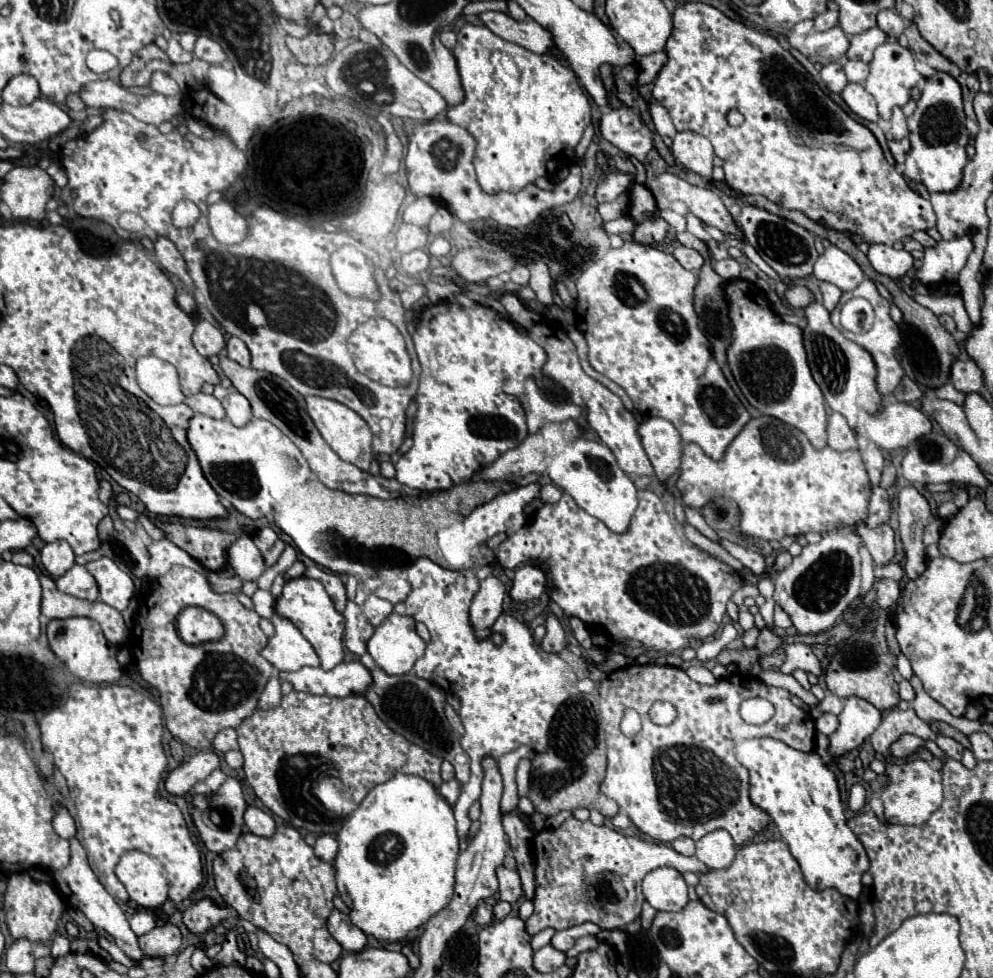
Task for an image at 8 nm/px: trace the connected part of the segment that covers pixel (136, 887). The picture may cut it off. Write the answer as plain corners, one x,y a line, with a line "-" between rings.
130,849
120,857
116,877
126,887
130,899
140,907
162,907
168,899
168,881
156,857

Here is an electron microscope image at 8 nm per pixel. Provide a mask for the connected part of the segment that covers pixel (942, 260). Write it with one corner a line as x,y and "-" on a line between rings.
968,235
954,241
940,241
936,247
926,249
922,267
916,273
916,283
932,285
956,281
970,251
972,241

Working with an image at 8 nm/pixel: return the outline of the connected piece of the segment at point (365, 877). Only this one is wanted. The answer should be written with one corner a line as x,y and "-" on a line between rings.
396,773
390,781
374,787
360,807
344,821
338,833
338,855
334,859
336,885
350,907
352,923
366,935
392,943
418,931
432,915
442,911
454,893
454,871
458,859
458,835
452,807
422,777

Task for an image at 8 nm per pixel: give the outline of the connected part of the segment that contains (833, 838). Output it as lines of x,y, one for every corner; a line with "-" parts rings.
762,737
762,739
748,739
736,745
738,761
750,771
750,799
768,811
772,821
776,823
782,839
788,843
792,855
800,863
804,881
820,891
820,889
836,889
840,895
856,901
862,893
862,875
868,871
868,855
860,845
858,837
848,829
844,809
840,803
840,791
834,773
822,763
816,753
802,753
796,751
782,741

